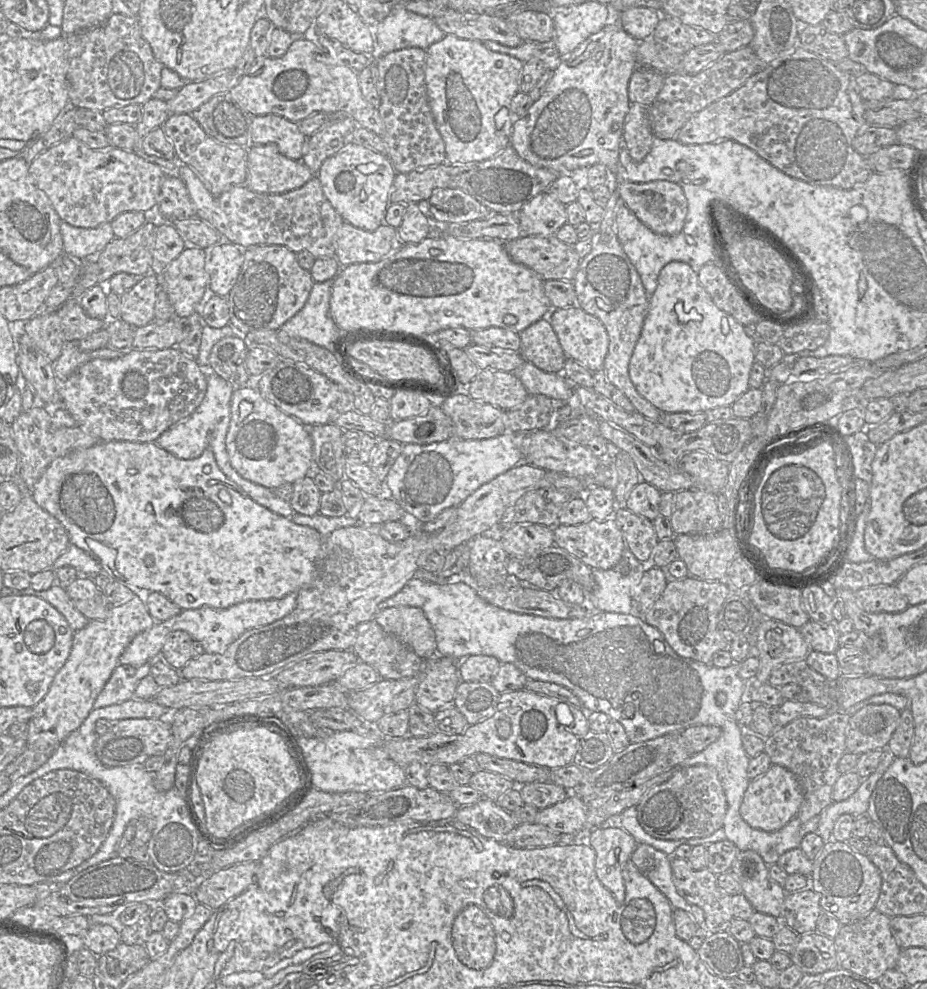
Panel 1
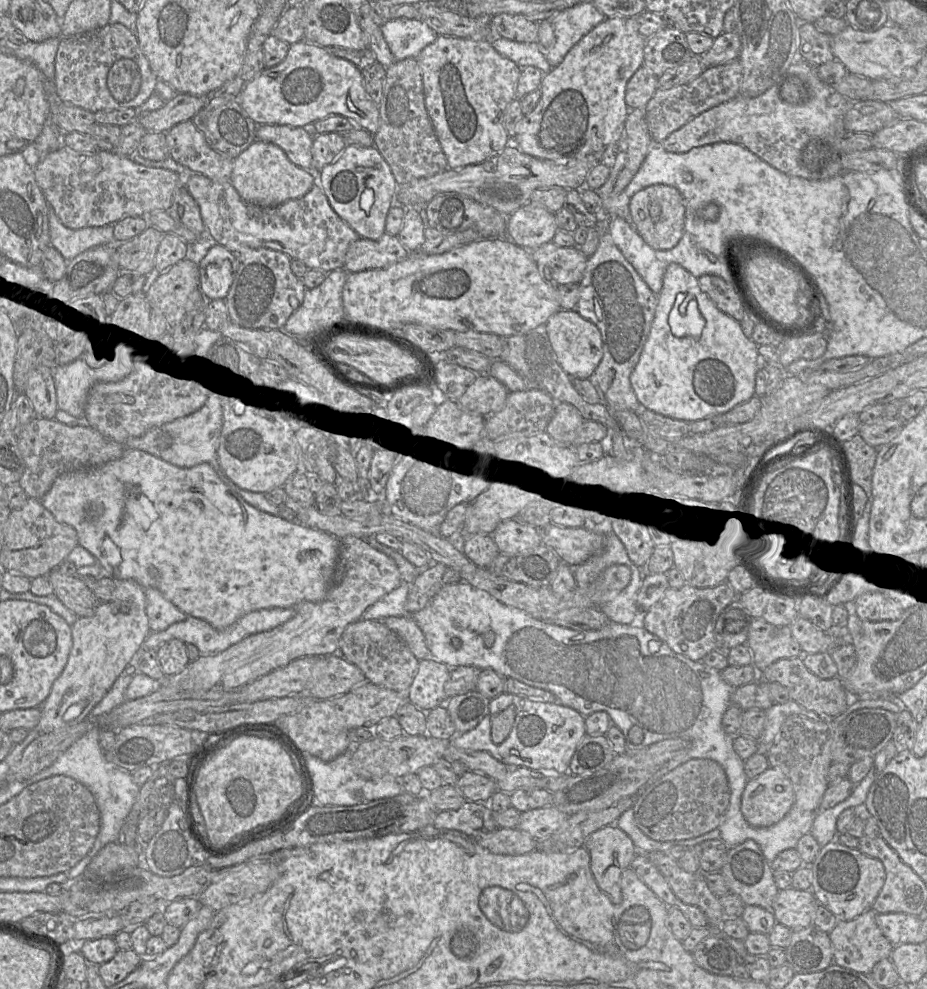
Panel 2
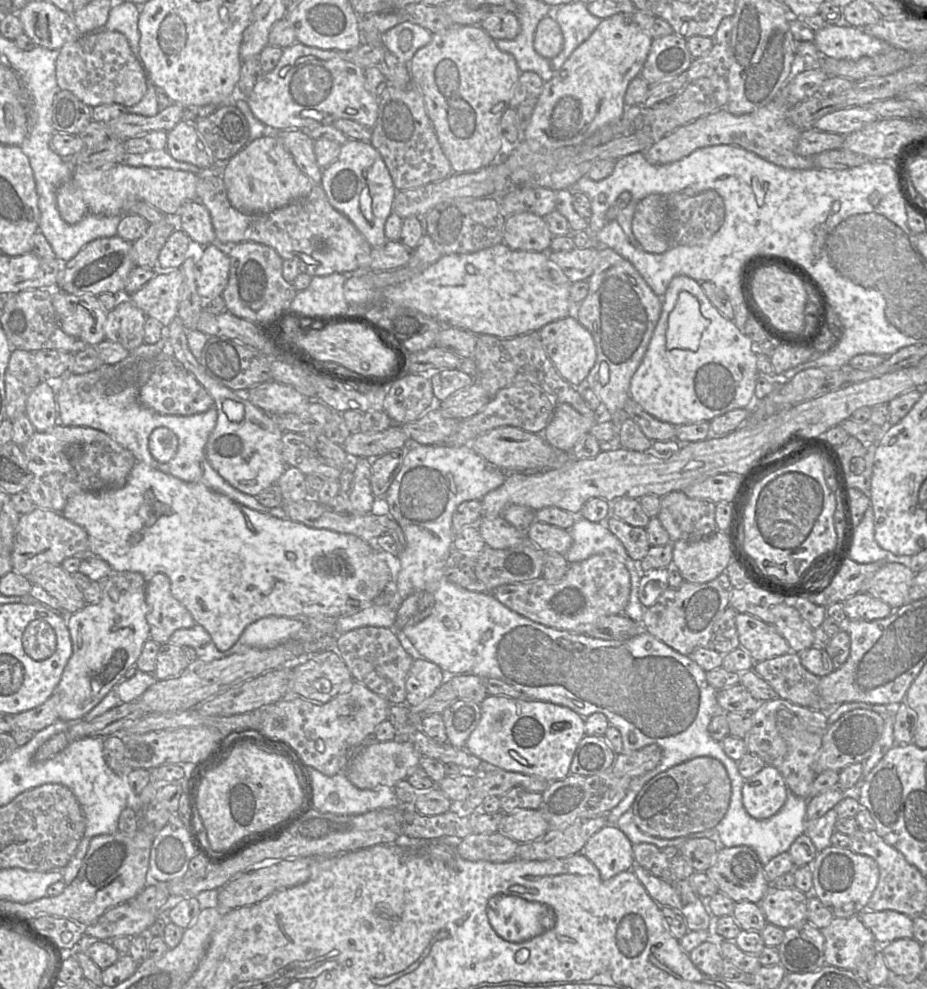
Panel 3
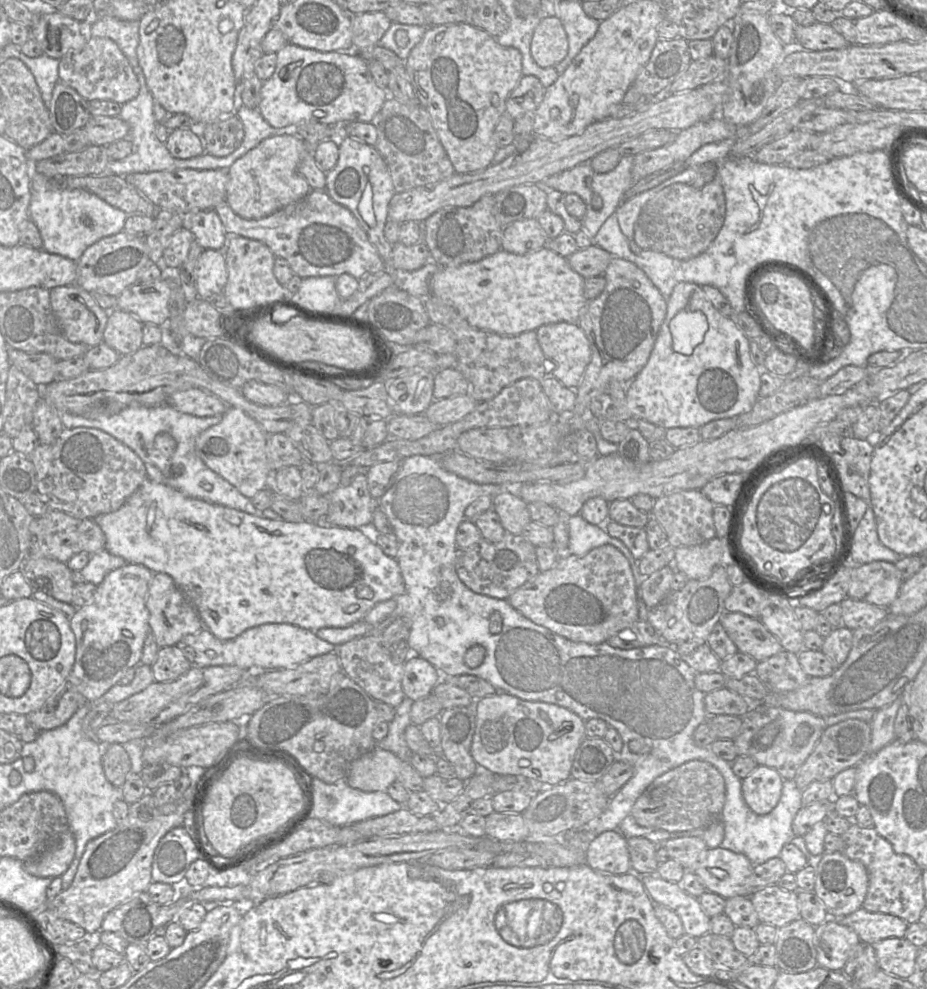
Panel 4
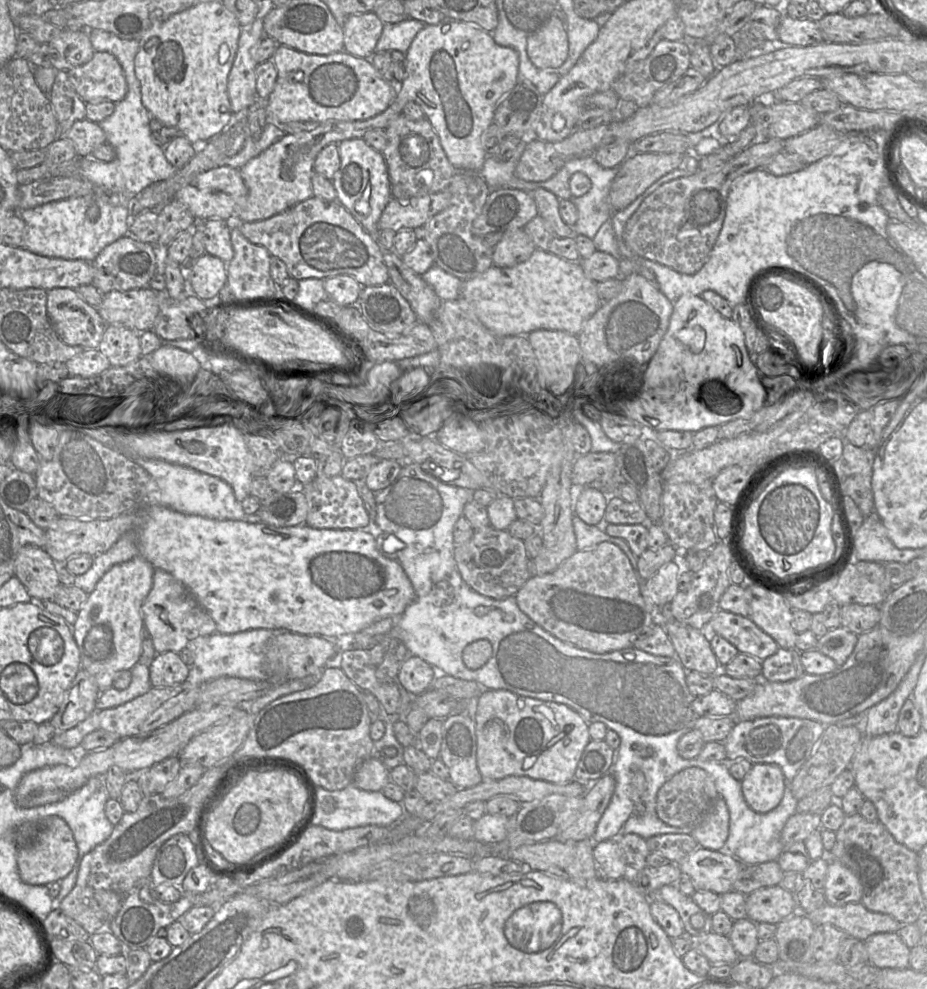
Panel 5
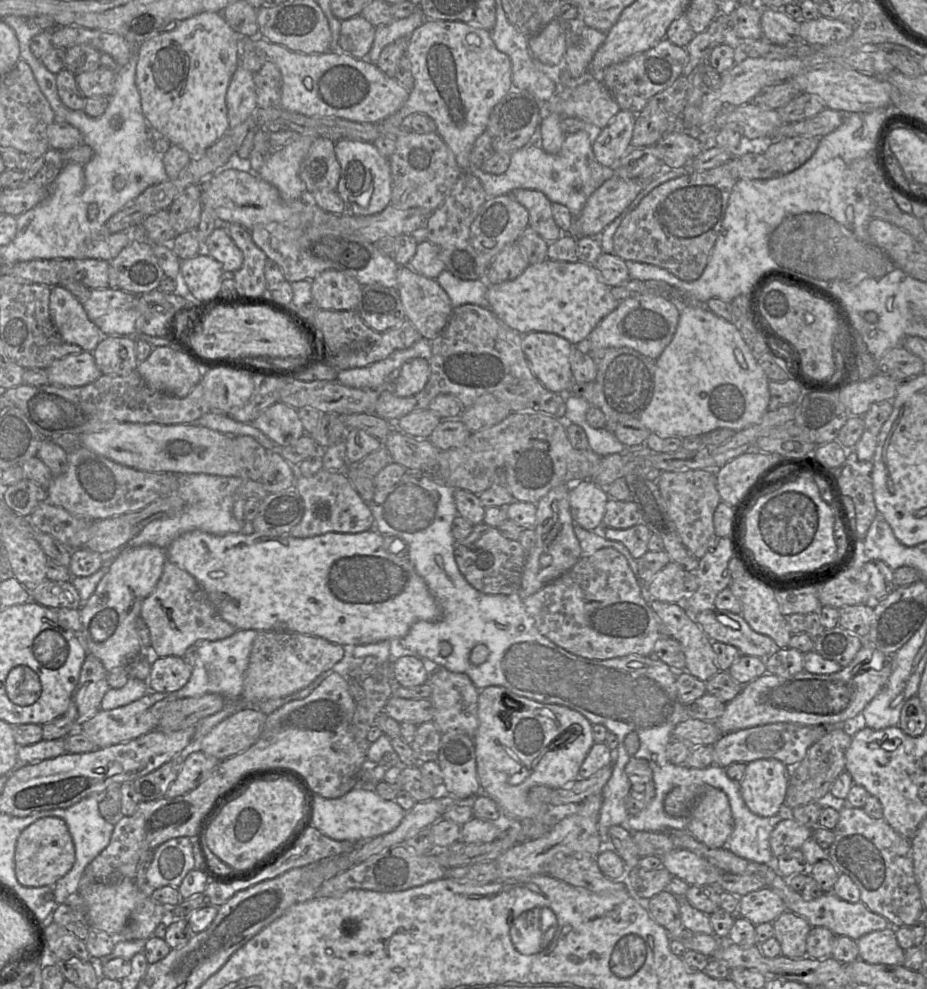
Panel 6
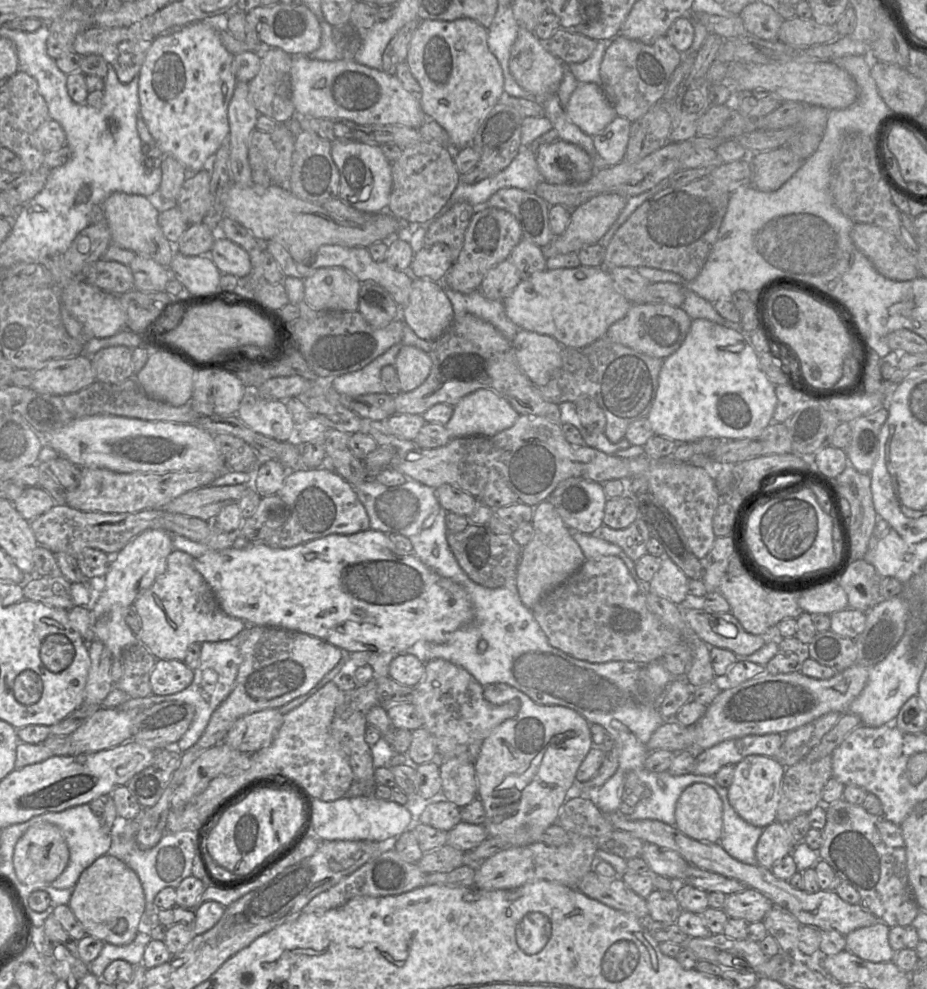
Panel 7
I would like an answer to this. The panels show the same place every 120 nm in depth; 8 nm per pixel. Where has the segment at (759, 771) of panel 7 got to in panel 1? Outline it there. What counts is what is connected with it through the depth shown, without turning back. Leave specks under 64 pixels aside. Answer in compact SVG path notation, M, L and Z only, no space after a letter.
M772 764L765 774L750 781L740 805L740 815L751 827L773 832L797 816L802 802L801 786L795 775L780 765Z

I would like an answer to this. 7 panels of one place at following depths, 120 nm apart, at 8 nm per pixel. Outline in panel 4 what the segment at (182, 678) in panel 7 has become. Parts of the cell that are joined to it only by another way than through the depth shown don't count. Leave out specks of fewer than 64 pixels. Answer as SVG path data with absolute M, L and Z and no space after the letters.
M178 646L159 649L157 659L152 665L154 679L157 682L176 680L187 673L193 665L185 658Z

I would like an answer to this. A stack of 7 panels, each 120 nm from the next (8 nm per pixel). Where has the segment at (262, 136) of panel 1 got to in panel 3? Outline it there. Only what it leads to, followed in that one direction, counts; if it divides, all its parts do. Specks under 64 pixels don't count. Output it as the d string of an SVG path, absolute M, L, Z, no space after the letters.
M300 129L282 130L278 137L297 167L315 184L320 185L323 169L316 160L314 141Z

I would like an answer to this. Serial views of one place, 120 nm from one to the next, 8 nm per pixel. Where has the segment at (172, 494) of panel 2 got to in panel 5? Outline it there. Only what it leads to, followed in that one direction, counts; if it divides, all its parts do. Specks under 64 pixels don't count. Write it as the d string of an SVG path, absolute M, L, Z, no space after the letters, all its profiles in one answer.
M149 506L141 512L136 529L140 556L155 569L169 572L181 582L210 614L220 634L235 634L247 630L269 629L275 632L292 632L300 635L323 636L338 639L361 631L387 617L400 617L415 600L415 591L403 568L396 560L385 558L376 548L375 538L362 530L316 529L306 524L291 527L275 527L264 523L247 523L236 520L216 520L199 515L189 515L164 506Z

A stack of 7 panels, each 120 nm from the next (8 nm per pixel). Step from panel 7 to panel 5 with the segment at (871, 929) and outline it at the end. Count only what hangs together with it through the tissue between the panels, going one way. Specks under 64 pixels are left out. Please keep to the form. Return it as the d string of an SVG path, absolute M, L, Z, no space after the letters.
M897 932L877 933L865 941L869 964L879 969L909 967L910 948Z

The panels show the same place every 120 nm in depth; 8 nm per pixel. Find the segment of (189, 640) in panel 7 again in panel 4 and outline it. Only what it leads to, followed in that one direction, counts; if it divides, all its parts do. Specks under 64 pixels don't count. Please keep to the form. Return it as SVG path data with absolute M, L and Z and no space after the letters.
M153 574L147 594L146 607L149 611L150 632L155 637L159 648L175 646L184 636L196 634L204 629L203 621L196 608L168 574Z

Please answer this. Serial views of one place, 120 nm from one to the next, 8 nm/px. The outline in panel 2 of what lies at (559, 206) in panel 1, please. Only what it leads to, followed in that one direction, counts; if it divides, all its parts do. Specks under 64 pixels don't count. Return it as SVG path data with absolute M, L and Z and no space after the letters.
M528 202L508 217L507 236L515 244L534 250L553 241L558 232L556 213Z

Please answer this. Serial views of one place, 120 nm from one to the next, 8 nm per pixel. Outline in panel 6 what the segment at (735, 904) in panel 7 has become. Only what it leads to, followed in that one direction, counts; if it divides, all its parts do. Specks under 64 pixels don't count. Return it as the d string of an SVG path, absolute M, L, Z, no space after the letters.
M764 887L740 897L737 915L754 925L772 922L787 911L782 898L771 888Z

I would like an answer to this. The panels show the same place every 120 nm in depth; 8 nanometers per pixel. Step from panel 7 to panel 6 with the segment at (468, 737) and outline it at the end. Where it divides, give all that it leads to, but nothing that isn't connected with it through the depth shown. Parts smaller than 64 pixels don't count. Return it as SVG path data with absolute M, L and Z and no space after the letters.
M437 667L429 674L425 684L428 684L432 690L429 700L433 705L434 715L431 721L434 722L441 734L455 729L474 737L478 728L479 690L473 685L470 678L465 674Z

